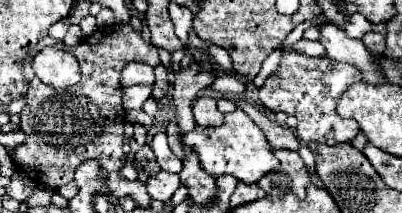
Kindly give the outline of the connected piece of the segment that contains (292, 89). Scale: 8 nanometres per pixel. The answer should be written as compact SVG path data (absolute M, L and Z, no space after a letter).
M284 51L278 69L266 79L264 87L258 93L258 99L272 113L282 111L286 115L294 115L298 119L296 133L306 143L350 143L360 129L356 121L342 119L336 113L336 101L354 81L360 79L360 71L356 71L356 67L352 65L336 63L326 57L308 57L296 51Z

